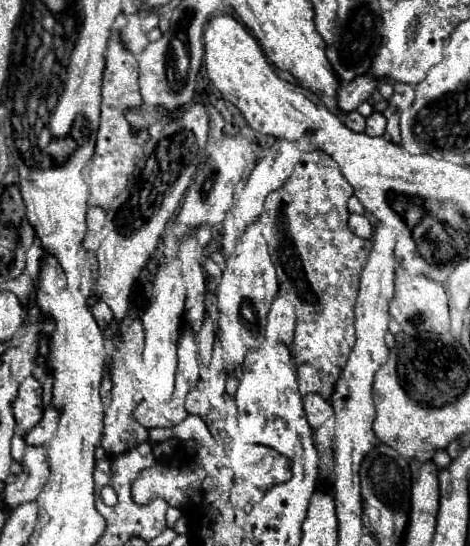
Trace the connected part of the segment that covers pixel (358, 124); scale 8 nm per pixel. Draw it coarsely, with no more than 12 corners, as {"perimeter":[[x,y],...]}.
{"perimeter":[[357,111],[345,115],[345,125],[353,131],[365,131],[365,117]]}

